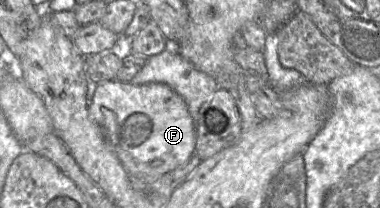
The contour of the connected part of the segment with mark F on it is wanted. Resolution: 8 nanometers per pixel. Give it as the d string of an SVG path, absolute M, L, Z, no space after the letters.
M120 80L98 82L89 113L115 150L129 176L155 181L195 154L194 119L185 100L163 83L135 85Z

